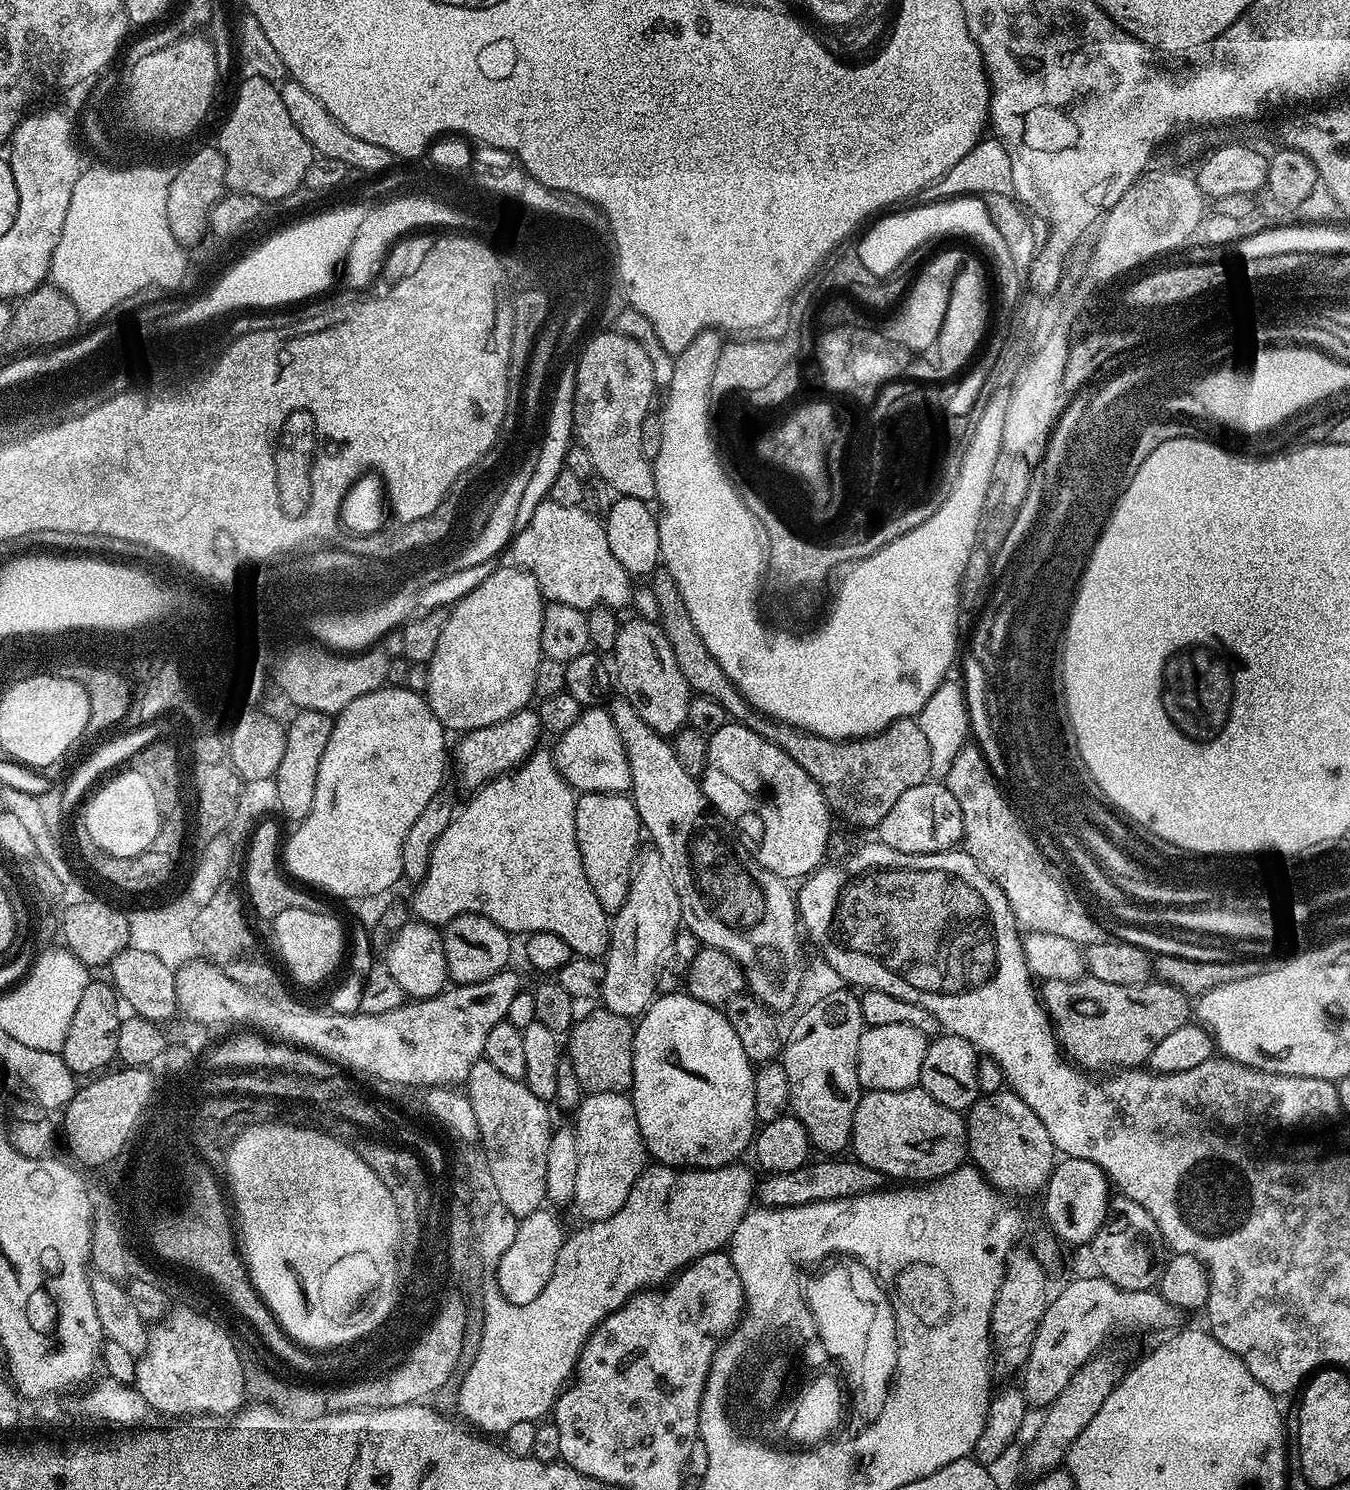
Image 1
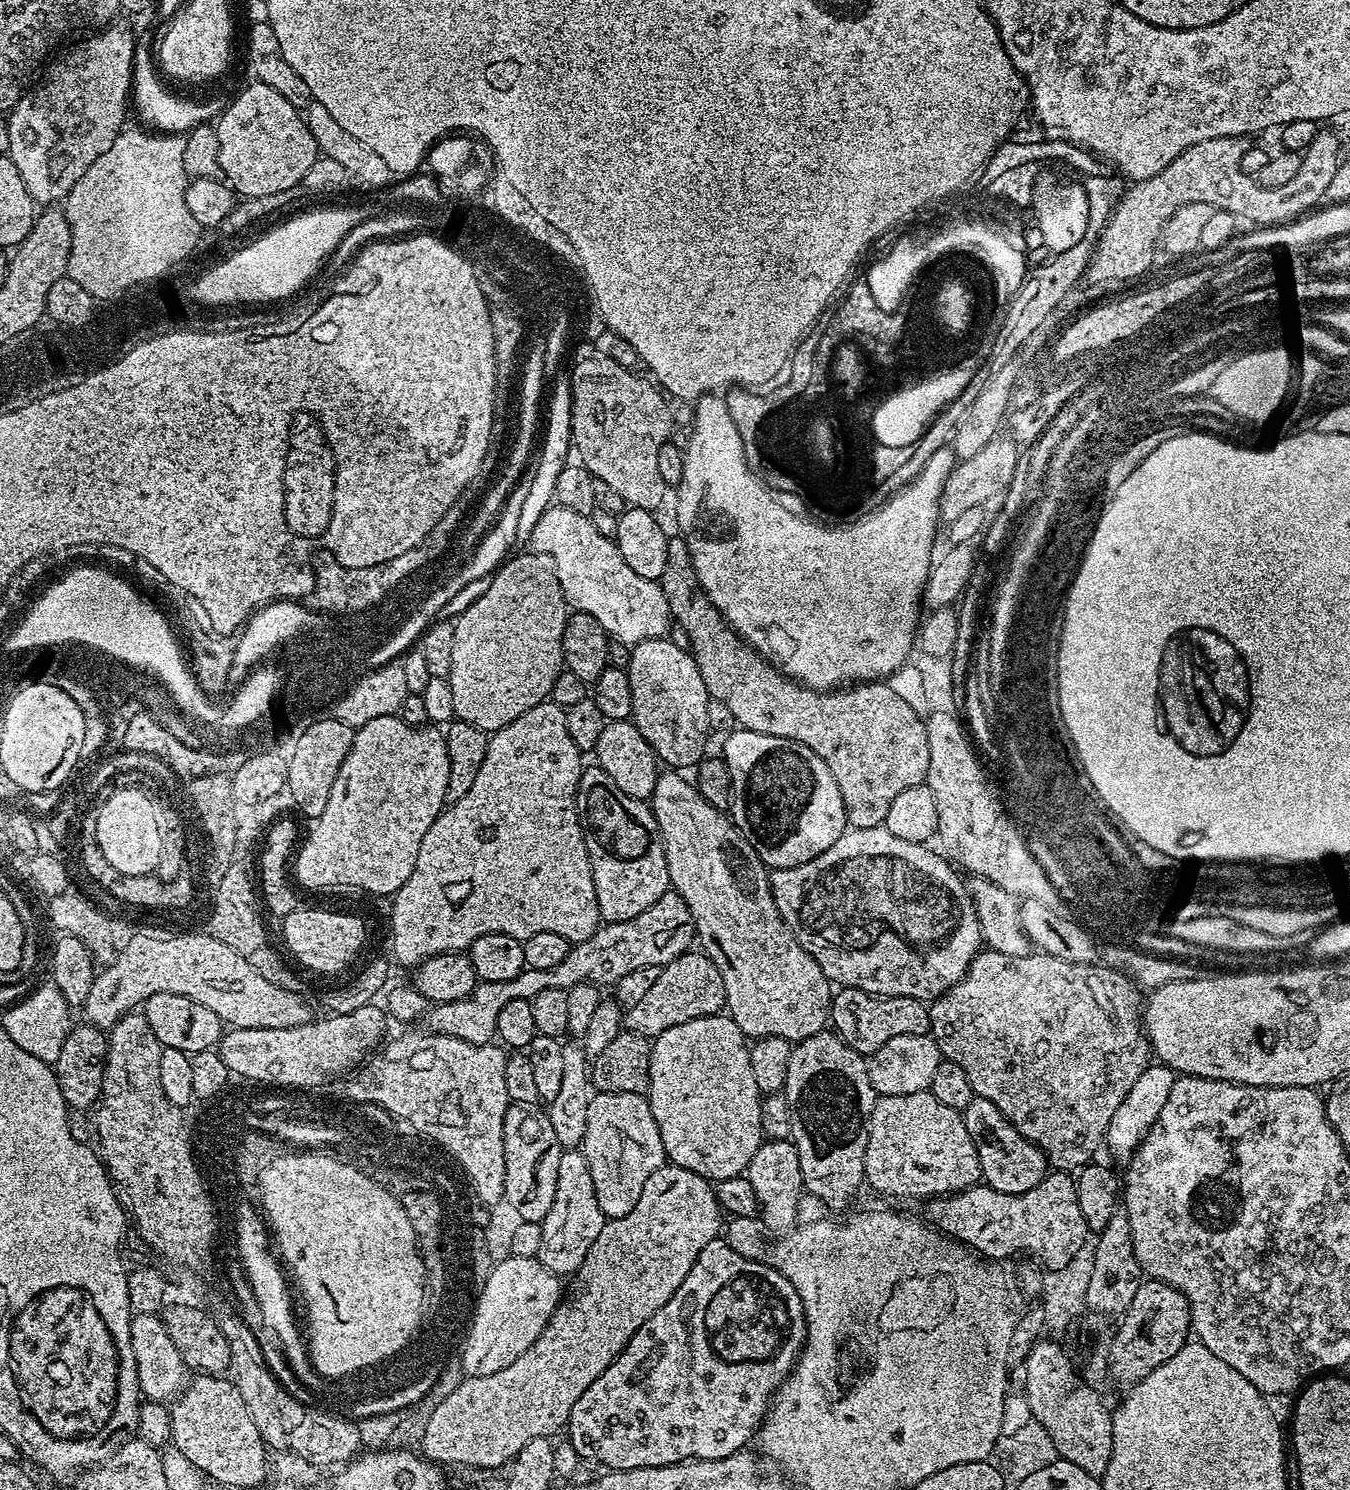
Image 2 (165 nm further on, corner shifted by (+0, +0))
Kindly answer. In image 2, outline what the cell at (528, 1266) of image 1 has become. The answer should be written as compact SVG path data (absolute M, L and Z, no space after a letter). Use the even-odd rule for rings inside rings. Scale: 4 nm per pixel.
M561 1151L558 1162L558 1190L546 1218L539 1221L542 1230L538 1253L540 1263L558 1277L571 1277L582 1266L586 1250L594 1246L594 1238L602 1234L605 1219L602 1206L598 1206L598 1198L594 1194L594 1178L590 1178L590 1166L583 1151Z

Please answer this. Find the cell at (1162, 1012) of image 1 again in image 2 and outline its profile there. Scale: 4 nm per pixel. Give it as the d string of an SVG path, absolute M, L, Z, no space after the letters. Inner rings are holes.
M981 950L970 962L968 973L953 988L931 1001L928 1009L932 1027L930 1035L943 1059L958 1062L958 1066L966 1070L966 1079L970 1082L975 1095L989 1099L1017 1128L1019 1134L1040 1148L1053 1169L1072 1174L1089 1163L1099 1148L1101 1150L1114 1110L1121 1105L1138 1076L1150 1063L1150 1045L1142 1027L1142 996L1140 1000L1139 995L1141 996L1141 993L1132 981L1115 972L1113 968L1104 967L1100 962L1094 964L1066 962L1062 958L1047 956L1045 952L1039 950L1029 951L1026 956Z

